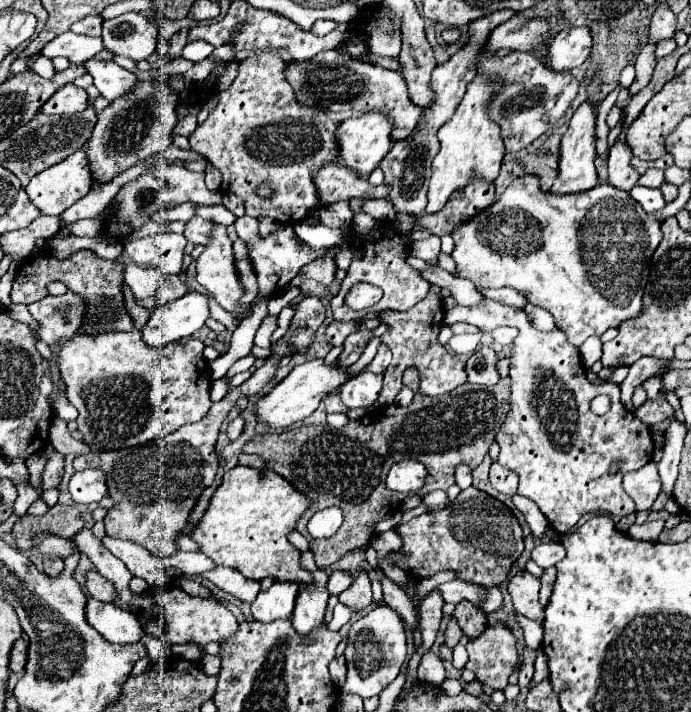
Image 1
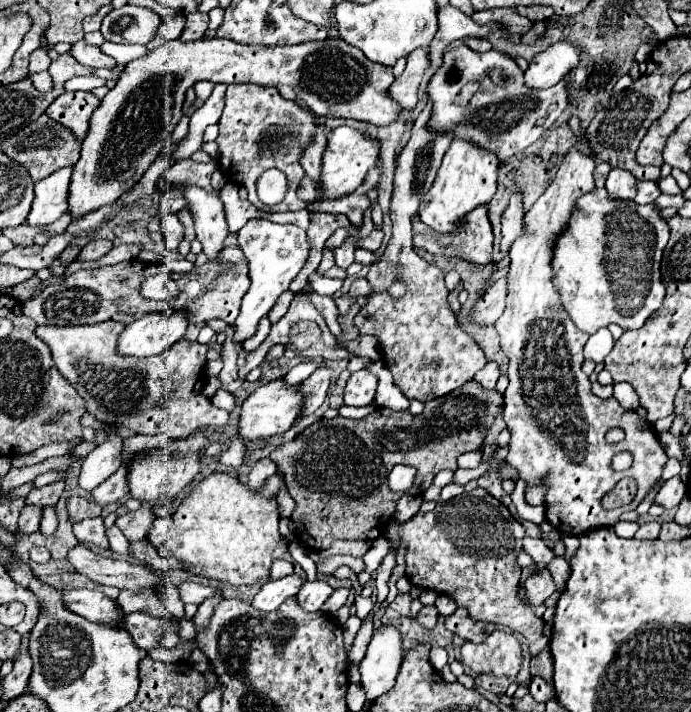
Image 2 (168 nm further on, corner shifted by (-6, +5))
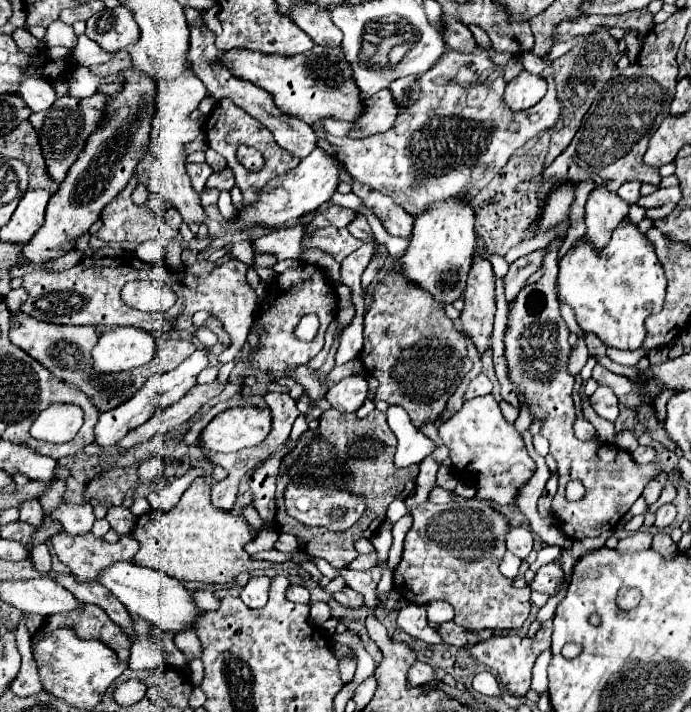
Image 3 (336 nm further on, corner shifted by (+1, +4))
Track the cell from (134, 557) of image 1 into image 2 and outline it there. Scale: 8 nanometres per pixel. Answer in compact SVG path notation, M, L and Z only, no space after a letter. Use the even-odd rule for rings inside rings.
M117 526L107 528L107 540L109 540L109 546L113 552L129 556L129 540L121 534L121 530Z

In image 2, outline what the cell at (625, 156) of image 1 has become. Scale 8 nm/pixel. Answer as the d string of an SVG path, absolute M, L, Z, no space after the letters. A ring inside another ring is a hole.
M613 168L609 172L607 182L605 182L605 188L607 188L611 200L633 200L635 186L637 186L637 178L633 178L633 174L629 174L625 170L617 170L617 168Z

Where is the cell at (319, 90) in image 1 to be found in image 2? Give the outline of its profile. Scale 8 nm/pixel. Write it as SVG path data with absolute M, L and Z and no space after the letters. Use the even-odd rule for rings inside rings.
M201 38L197 42L173 40L165 46L155 48L147 56L129 62L121 72L115 88L107 92L107 96L101 100L101 106L93 112L91 128L87 132L87 138L83 140L81 158L73 166L73 176L69 184L67 202L73 220L79 220L85 214L99 210L107 204L113 204L121 198L121 194L125 194L127 190L131 190L131 186L139 182L139 178L155 162L173 128L181 120L181 106L187 88L201 80L209 80L215 84L249 82L257 86L273 86L285 100L293 100L297 106L309 110L313 116L319 118L353 118L373 126L389 126L393 120L397 120L397 114L401 112L401 108L397 108L397 104L389 100L389 86L395 80L391 68L369 62L365 54L361 54L361 50L349 46L339 38L327 38L323 42L307 42L297 46L239 44L225 38Z

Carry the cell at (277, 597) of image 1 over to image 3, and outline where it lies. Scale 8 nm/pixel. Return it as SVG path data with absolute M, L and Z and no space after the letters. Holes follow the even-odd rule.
M252 577L248 585L240 591L240 599L250 609L260 609L268 603L268 591L270 591L270 577Z

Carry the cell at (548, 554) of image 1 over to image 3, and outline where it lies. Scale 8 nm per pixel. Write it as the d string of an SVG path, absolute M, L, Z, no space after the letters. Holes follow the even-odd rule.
M510 529L506 535L506 547L510 553L514 553L520 559L526 559L532 551L532 533L528 529Z

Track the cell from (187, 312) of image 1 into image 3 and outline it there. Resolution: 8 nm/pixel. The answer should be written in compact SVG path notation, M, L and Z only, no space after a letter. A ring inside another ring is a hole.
M116 327L104 333L92 351L98 373L118 373L148 363L156 353L156 339L140 327Z

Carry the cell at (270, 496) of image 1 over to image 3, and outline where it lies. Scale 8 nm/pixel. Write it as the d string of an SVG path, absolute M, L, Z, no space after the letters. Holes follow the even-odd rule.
M202 477L184 491L178 505L170 511L150 511L138 517L132 535L140 543L140 551L134 555L134 563L158 569L178 581L228 583L242 571L296 567L294 563L252 559L244 545L254 539L254 529L236 511L218 511L218 507L210 503L210 485Z

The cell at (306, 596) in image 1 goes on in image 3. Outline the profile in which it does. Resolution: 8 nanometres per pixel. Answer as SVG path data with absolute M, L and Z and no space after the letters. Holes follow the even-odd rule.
M290 585L290 589L286 591L286 597L294 603L310 603L310 591L302 585Z

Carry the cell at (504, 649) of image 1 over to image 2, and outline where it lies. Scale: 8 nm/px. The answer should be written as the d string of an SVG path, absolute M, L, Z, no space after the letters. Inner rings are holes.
M495 630L479 646L465 642L461 646L461 660L477 674L517 676L523 662L523 650L513 634Z

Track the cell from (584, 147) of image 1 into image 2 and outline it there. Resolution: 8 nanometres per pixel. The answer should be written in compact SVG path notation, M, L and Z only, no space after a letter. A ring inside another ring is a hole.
M571 148L551 186L525 214L525 232L513 242L509 254L511 268L507 274L507 310L495 324L501 336L501 350L509 358L509 386L503 394L503 418L511 430L511 450L507 460L519 470L521 478L527 480L527 486L549 486L545 516L563 536L585 534L567 530L589 532L603 526L615 526L623 512L635 510L641 504L647 492L661 478L663 464L667 464L667 456L657 440L657 434L641 424L637 412L621 408L615 398L601 400L591 394L591 382L581 370L583 346L589 334L577 330L561 304L557 288L551 282L555 242L567 230L577 198L595 188L593 170L593 158ZM611 428L621 428L625 438L617 444L609 444L605 434ZM617 452L633 454L633 466L629 470L615 472L611 468L611 458ZM547 472L551 472L551 484L549 478L543 480ZM623 476L633 476L637 480L639 488L635 500L619 510L603 510L601 498L611 492Z

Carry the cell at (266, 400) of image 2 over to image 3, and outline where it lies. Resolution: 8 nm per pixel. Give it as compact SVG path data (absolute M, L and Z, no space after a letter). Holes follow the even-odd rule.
M254 405L232 407L216 415L202 431L200 441L214 451L232 453L262 443L270 433L270 409Z

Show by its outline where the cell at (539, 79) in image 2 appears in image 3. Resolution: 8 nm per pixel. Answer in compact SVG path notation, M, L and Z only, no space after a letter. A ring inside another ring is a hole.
M522 69L520 75L506 85L504 103L512 111L522 111L536 105L544 95L546 95L546 79L542 75L534 75Z

